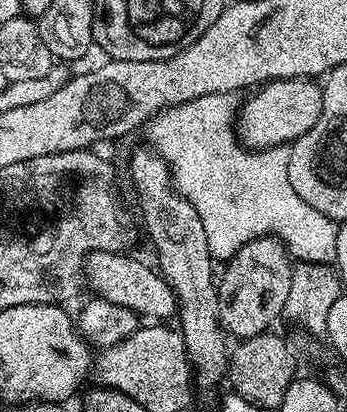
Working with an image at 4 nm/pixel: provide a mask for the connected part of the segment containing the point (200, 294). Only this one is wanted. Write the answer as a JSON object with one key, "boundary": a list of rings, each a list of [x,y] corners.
{"boundary":[[[143,146],[132,156],[128,168],[132,171],[132,184],[136,187],[136,192],[140,195],[140,216],[144,219],[144,228],[148,231],[148,236],[152,239],[152,244],[156,250],[155,263],[158,271],[164,280],[176,292],[178,301],[178,331],[184,339],[188,363],[192,365],[192,375],[197,389],[216,388],[225,379],[230,359],[229,345],[224,345],[226,341],[226,329],[220,324],[218,318],[218,294],[216,286],[218,283],[217,273],[212,273],[212,263],[214,257],[206,230],[202,230],[202,220],[198,218],[198,212],[186,198],[182,198],[177,192],[175,183],[172,179],[172,172],[168,168],[168,163],[161,158],[157,152],[153,152],[151,147]]]}

